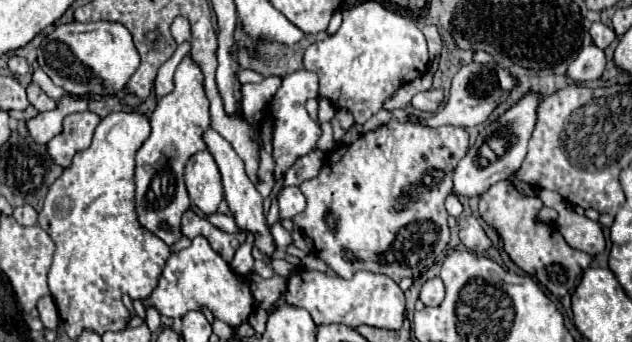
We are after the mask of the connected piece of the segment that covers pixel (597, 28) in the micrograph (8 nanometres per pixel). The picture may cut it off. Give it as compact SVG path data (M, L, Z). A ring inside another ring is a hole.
M594 22L594 24L592 24L590 36L592 36L592 42L594 42L598 48L602 48L602 50L604 50L606 46L610 46L610 42L616 38L614 30L608 28L608 26L602 24L602 22Z

